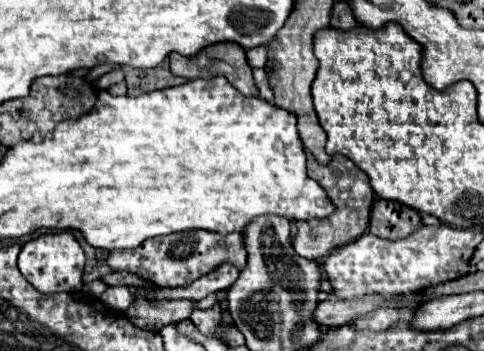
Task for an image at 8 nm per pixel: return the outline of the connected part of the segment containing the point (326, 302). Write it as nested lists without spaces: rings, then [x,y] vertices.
[[[320,293],[318,305],[312,313],[312,321],[316,321],[320,327],[334,327],[344,325],[356,317],[362,317],[376,309],[382,303],[378,295],[366,295],[352,301],[342,301],[334,293]]]

